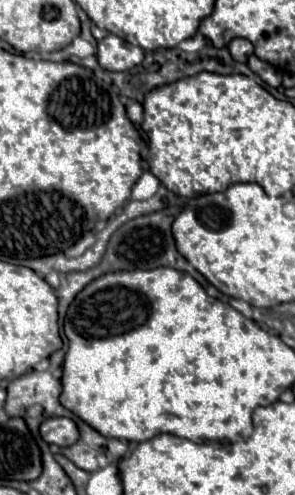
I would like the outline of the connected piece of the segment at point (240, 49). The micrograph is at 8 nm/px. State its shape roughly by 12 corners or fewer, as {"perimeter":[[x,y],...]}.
{"perimeter":[[232,39],[228,43],[230,55],[246,63],[254,53],[248,39]]}

